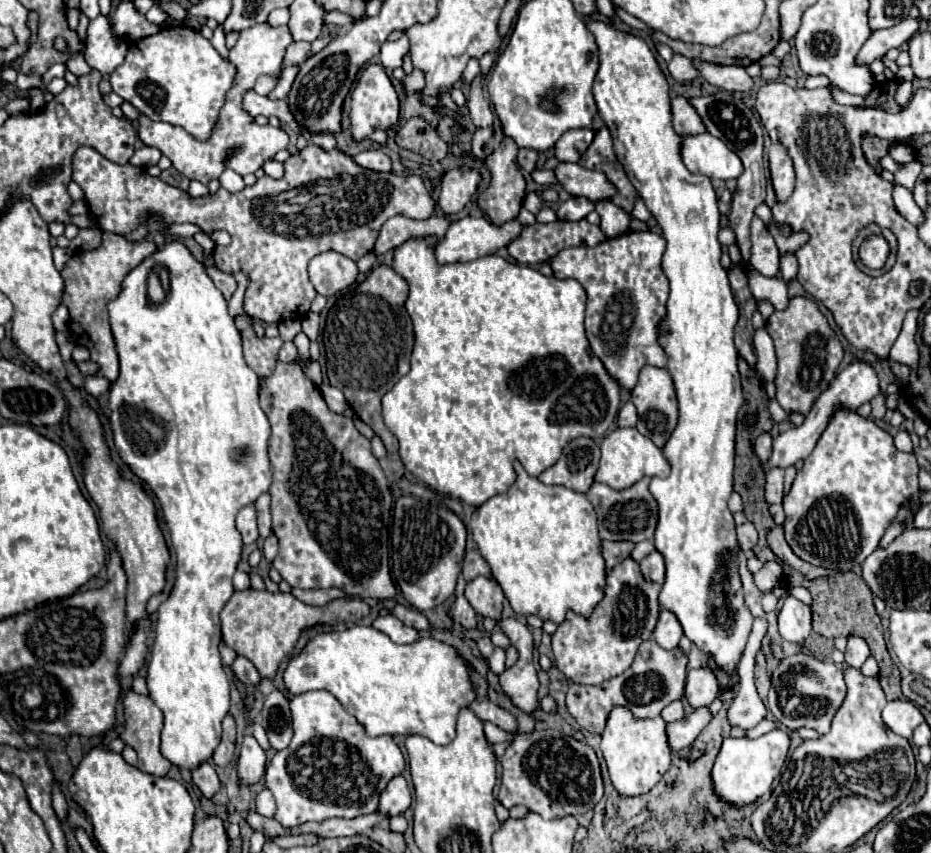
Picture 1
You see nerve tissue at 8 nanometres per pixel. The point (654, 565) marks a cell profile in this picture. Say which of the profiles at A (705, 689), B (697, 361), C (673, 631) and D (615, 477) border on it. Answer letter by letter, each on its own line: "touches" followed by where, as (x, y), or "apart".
A: apart
B: touches (664, 562)
C: apart
D: apart

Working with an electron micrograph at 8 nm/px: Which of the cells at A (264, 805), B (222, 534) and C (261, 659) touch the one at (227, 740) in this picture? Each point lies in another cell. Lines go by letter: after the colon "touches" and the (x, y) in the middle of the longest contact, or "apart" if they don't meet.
A: apart
B: touches (220, 735)
C: apart

